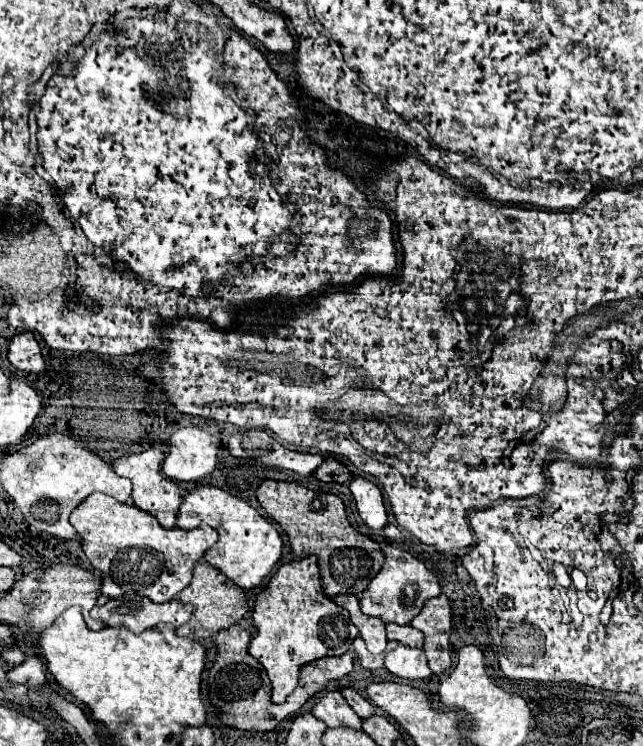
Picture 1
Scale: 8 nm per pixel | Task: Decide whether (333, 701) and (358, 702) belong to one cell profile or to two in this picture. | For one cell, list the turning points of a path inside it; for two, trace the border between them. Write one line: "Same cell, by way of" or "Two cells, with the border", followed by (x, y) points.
Two cells, with the border (340, 690), (347, 703), (362, 718)

